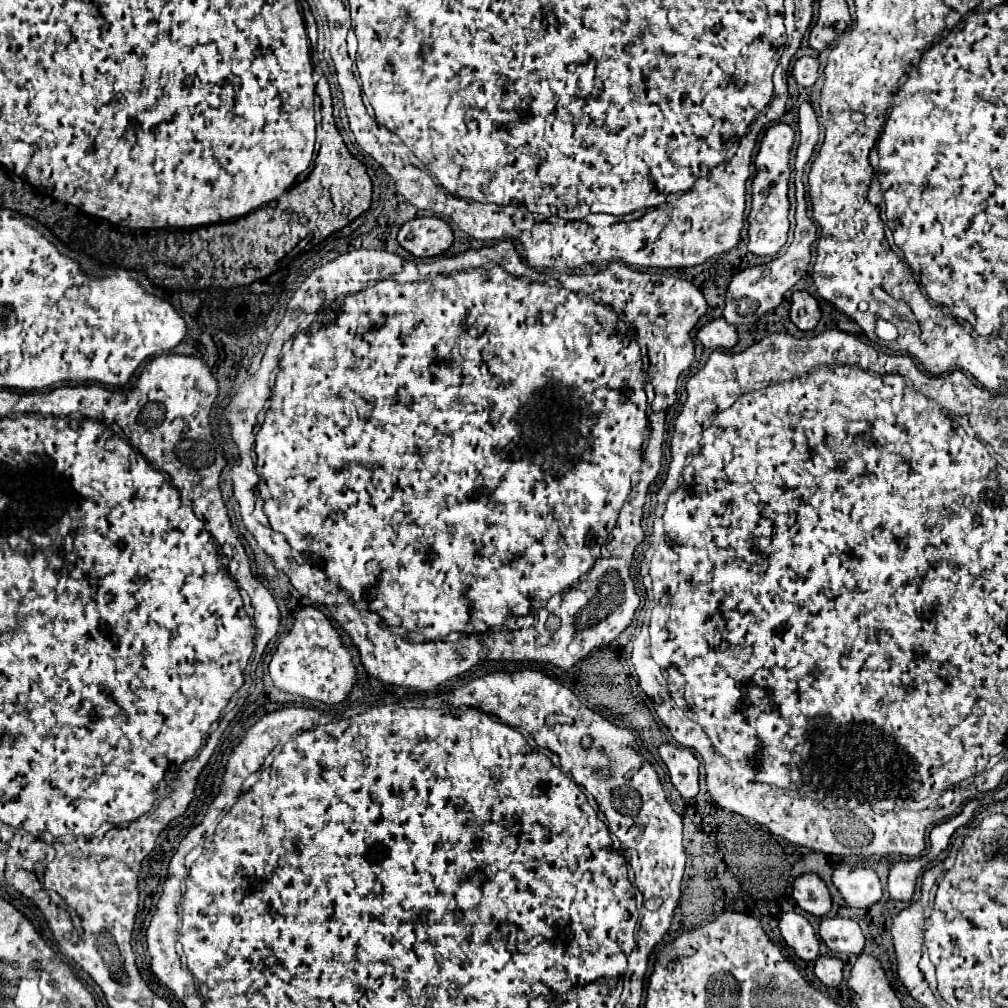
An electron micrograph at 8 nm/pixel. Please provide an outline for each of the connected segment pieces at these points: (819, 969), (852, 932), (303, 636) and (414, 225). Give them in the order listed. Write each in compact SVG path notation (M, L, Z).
M820 956L816 960L814 974L820 978L822 984L826 984L826 986L838 986L842 982L842 966L844 966L844 962L840 958Z
M826 918L822 920L818 932L834 954L860 954L864 948L864 934L854 920Z
M312 606L300 610L292 630L278 644L268 668L270 668L270 676L274 684L280 690L310 698L310 700L326 702L326 704L342 702L356 680L350 652L340 642L340 636L332 628L330 620Z
M436 216L408 220L398 232L400 246L418 258L428 258L444 252L452 240L454 236L450 226Z

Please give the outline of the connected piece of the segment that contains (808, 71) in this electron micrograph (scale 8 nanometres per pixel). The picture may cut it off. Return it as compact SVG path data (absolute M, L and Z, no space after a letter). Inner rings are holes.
M802 56L796 60L792 74L798 86L812 86L818 80L818 60L814 56Z

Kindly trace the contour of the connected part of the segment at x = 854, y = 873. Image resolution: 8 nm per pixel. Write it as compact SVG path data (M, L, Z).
M840 864L832 874L832 882L848 906L854 908L868 908L882 898L882 884L872 868Z

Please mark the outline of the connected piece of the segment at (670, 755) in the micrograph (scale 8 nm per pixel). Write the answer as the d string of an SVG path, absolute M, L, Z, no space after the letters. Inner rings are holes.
M662 744L658 748L664 764L668 766L670 780L674 788L684 798L694 798L698 794L698 766L700 762L692 754L692 750L674 746L674 744Z

